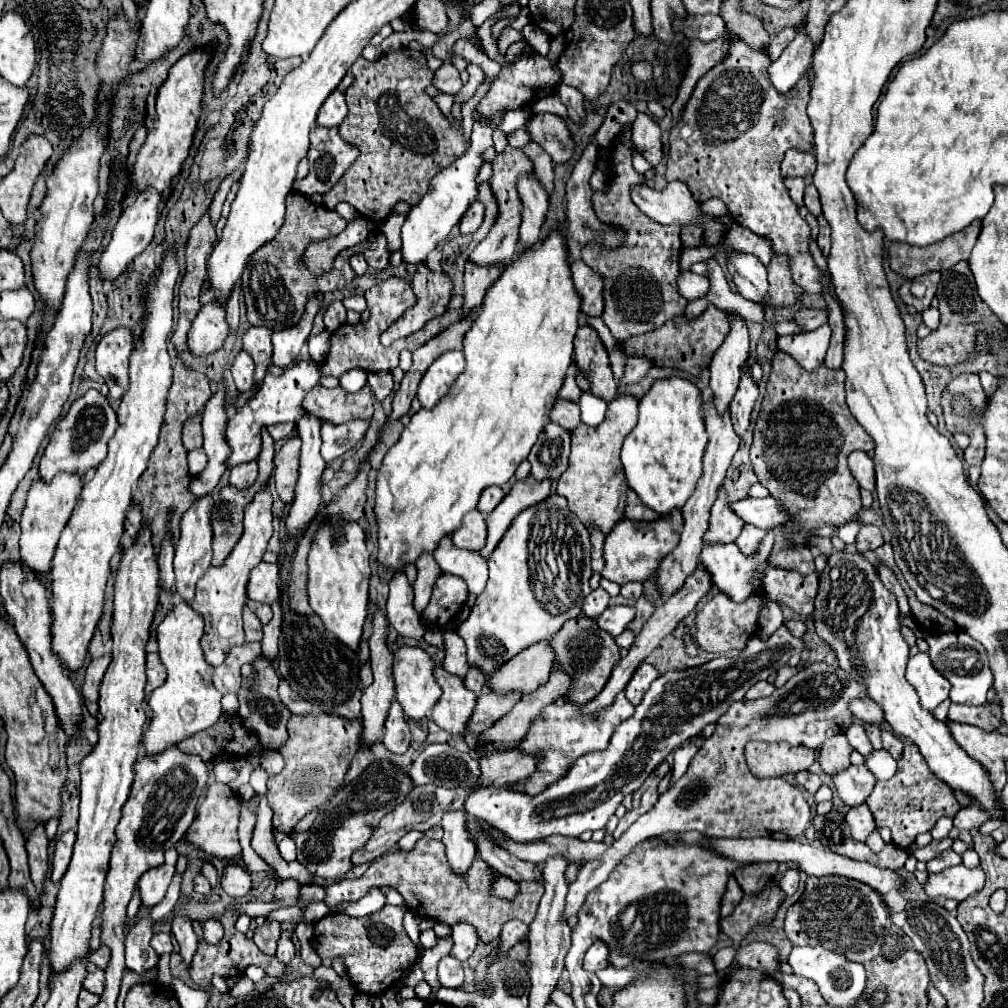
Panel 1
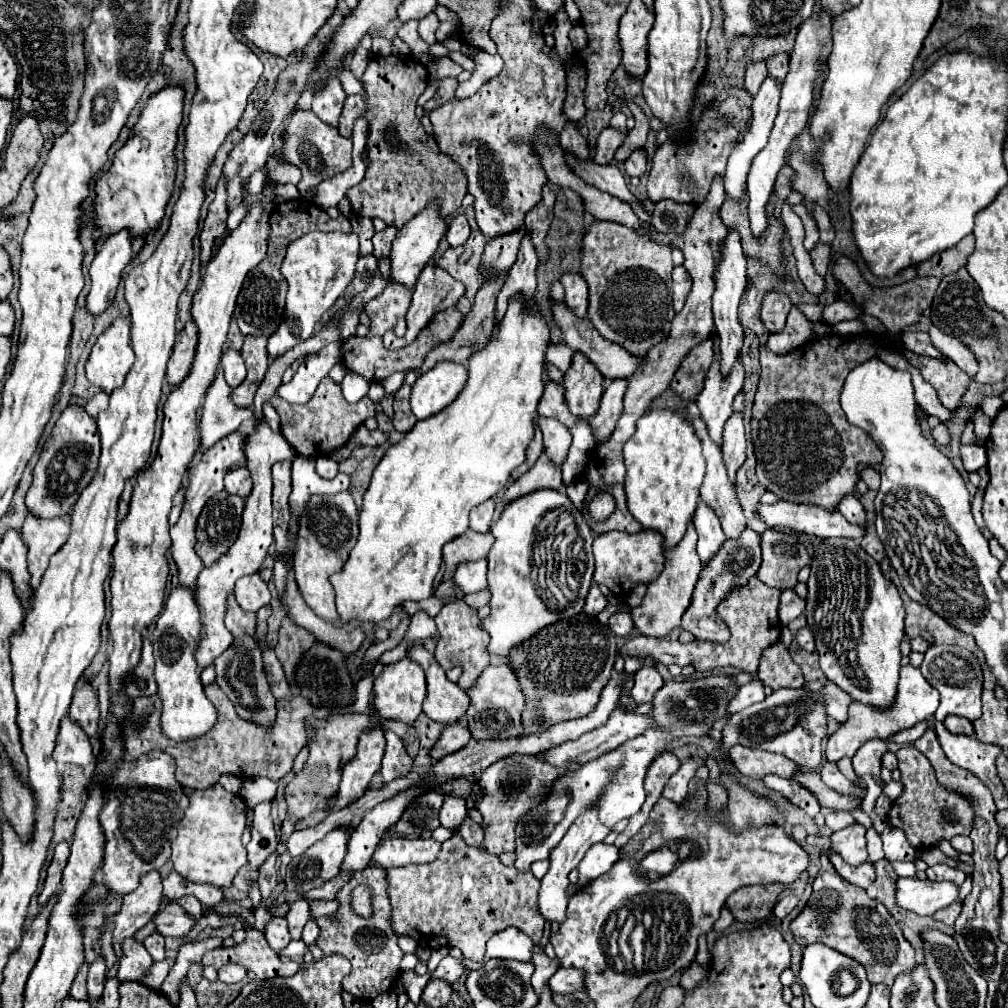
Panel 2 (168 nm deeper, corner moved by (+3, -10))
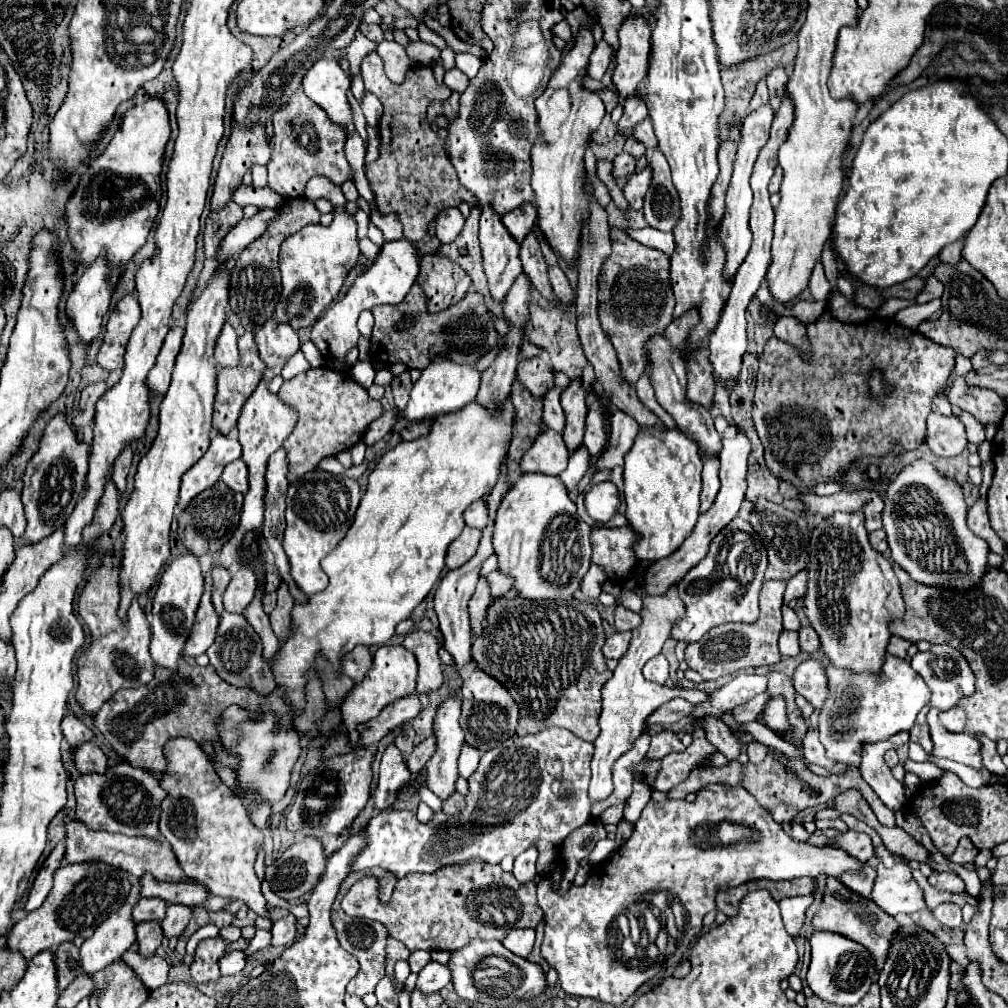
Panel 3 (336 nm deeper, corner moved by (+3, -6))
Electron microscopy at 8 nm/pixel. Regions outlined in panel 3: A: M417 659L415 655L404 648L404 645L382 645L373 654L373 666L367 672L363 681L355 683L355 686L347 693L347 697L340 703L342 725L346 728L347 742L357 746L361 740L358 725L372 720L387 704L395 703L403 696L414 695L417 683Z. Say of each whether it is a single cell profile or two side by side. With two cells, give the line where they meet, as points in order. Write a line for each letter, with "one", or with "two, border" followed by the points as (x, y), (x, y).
A: one

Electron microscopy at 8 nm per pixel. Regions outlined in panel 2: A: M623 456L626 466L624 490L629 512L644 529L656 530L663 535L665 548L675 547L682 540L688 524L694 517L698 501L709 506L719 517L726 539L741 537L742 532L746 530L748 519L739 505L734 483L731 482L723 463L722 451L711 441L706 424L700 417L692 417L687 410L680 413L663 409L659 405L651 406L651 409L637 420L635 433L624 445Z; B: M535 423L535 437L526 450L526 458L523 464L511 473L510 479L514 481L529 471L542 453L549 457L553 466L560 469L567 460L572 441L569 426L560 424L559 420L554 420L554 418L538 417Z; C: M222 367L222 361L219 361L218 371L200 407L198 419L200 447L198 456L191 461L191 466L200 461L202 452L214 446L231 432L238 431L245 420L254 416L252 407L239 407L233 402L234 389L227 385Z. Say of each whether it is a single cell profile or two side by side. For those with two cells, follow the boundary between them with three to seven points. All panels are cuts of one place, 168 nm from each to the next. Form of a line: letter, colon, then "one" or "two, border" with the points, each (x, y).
A: two, border (683, 412), (691, 421), (691, 427), (699, 439), (705, 459), (699, 500)
B: two, border (537, 424), (541, 432), (542, 449), (544, 452)
C: one

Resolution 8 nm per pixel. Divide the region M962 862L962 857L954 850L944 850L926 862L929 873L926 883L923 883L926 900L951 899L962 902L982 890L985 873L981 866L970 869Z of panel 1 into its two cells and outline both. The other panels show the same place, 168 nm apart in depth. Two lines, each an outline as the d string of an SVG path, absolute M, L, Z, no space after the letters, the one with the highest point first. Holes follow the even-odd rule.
M944 850L942 854L940 853L935 858L926 862L928 867L928 873L938 873L946 868L951 868L952 866L959 866L962 864L962 857L960 854L954 852L954 850Z
M964 864L946 868L942 872L932 873L923 883L926 900L942 901L945 899L962 902L972 894L977 894L985 884L985 873L981 866L967 868Z

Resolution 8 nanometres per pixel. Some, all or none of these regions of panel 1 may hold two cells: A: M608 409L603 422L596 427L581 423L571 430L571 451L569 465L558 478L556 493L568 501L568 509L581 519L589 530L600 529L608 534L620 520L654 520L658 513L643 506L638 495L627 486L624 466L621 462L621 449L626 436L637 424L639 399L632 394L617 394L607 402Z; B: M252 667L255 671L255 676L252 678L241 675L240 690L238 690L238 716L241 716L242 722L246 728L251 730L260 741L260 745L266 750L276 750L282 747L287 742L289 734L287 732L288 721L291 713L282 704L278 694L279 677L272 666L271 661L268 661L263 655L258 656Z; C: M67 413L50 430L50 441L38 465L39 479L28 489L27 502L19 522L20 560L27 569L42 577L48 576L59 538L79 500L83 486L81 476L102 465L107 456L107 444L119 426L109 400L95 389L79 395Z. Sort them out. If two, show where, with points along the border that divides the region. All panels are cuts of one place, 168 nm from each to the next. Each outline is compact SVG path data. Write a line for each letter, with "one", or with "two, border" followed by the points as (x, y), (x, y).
A: two, border (628, 488), (626, 490), (625, 504), (622, 507), (623, 518)
B: one
C: two, border (80, 477), (77, 474), (61, 472), (48, 482), (38, 479)

